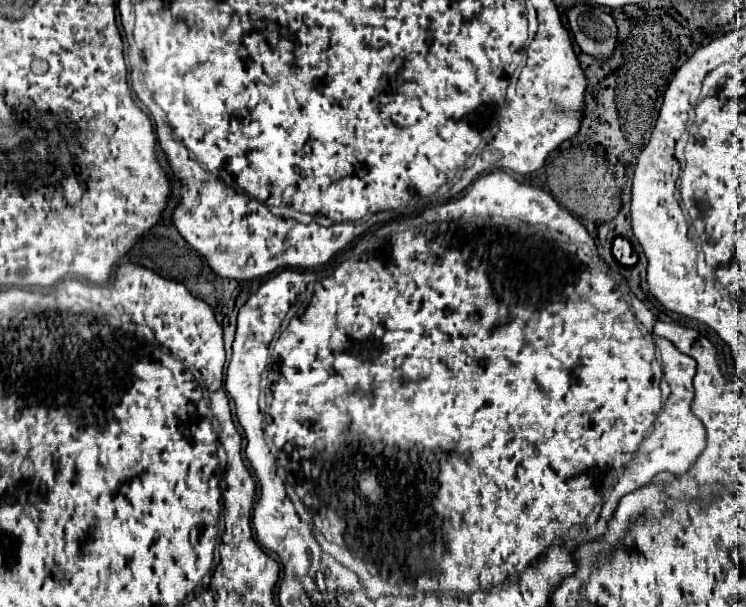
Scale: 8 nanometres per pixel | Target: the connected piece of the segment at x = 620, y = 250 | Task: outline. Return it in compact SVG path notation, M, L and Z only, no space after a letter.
M615 238L613 240L613 256L623 266L635 266L637 264L637 252L633 250L633 246L627 238Z

